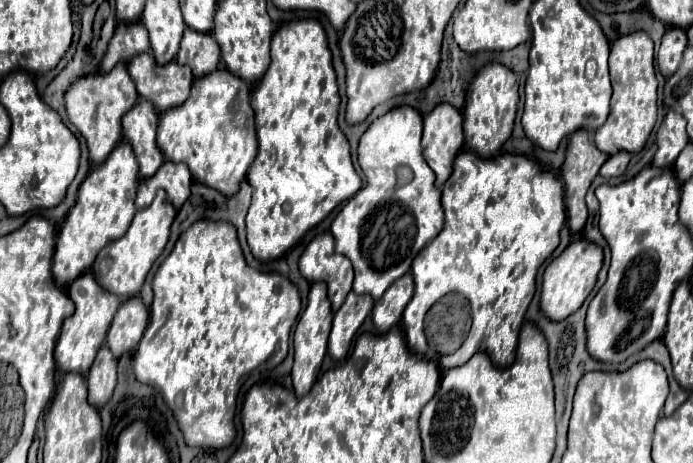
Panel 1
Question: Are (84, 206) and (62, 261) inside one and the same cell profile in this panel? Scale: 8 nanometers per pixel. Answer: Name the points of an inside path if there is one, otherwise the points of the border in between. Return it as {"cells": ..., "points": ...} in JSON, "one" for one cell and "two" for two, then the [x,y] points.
{"cells":"one","points":[[88,228]]}

